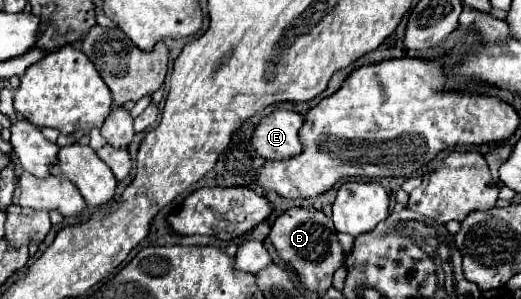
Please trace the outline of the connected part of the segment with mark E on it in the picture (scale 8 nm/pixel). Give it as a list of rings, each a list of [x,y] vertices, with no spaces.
[[[276,108],[272,114],[264,116],[252,132],[250,144],[262,158],[284,160],[300,154],[302,146],[298,140],[298,130],[304,118],[292,110]]]

